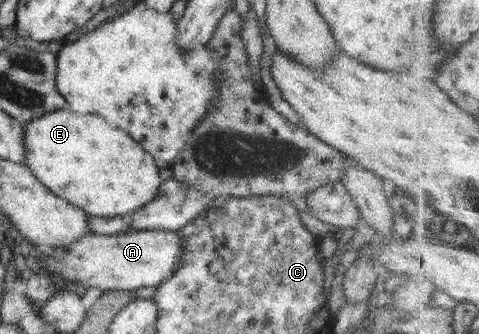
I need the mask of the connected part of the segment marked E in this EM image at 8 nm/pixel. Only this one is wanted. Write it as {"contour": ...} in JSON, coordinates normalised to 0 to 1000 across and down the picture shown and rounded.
{"contour":[[[146,323],[84,344],[48,371],[50,431],[56,443],[50,491],[106,578],[148,614],[207,650],[265,647],[326,593],[336,554],[332,500],[322,473],[263,392],[236,383],[207,344],[169,344]]]}

